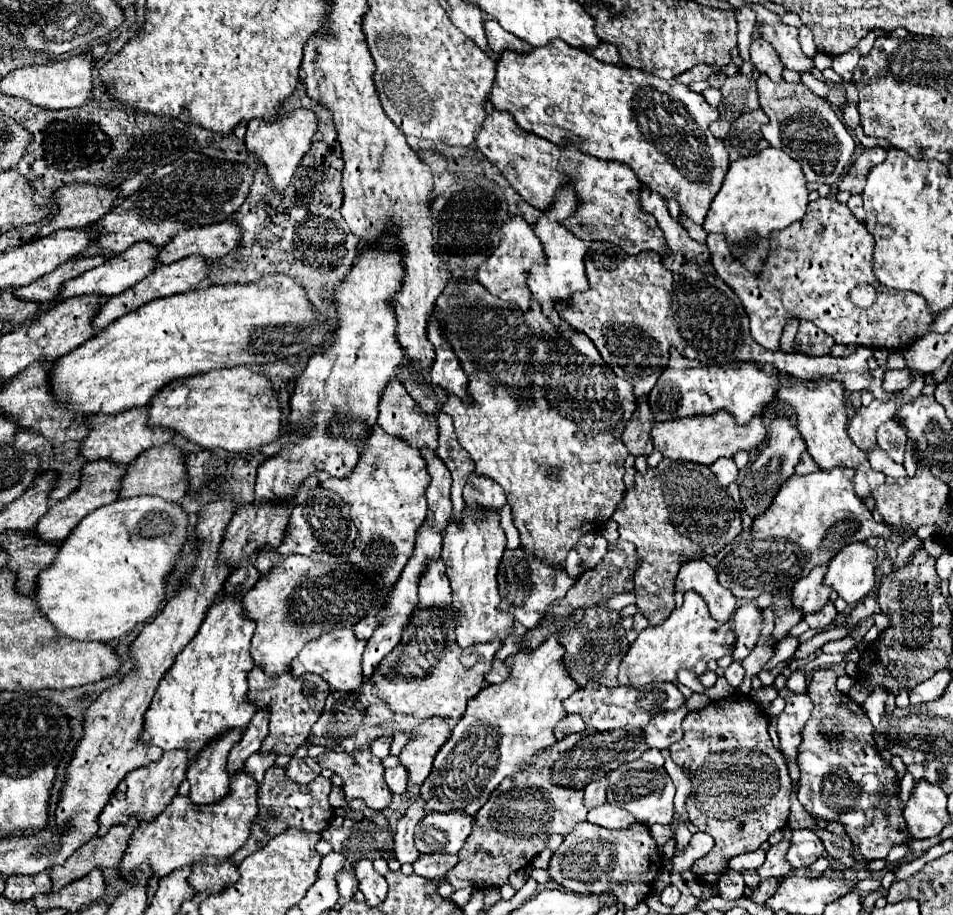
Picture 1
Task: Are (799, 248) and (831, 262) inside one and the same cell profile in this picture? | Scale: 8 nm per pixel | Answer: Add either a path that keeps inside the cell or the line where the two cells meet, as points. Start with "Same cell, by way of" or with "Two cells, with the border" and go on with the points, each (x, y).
Same cell, by way of (815, 240), (836, 254)

